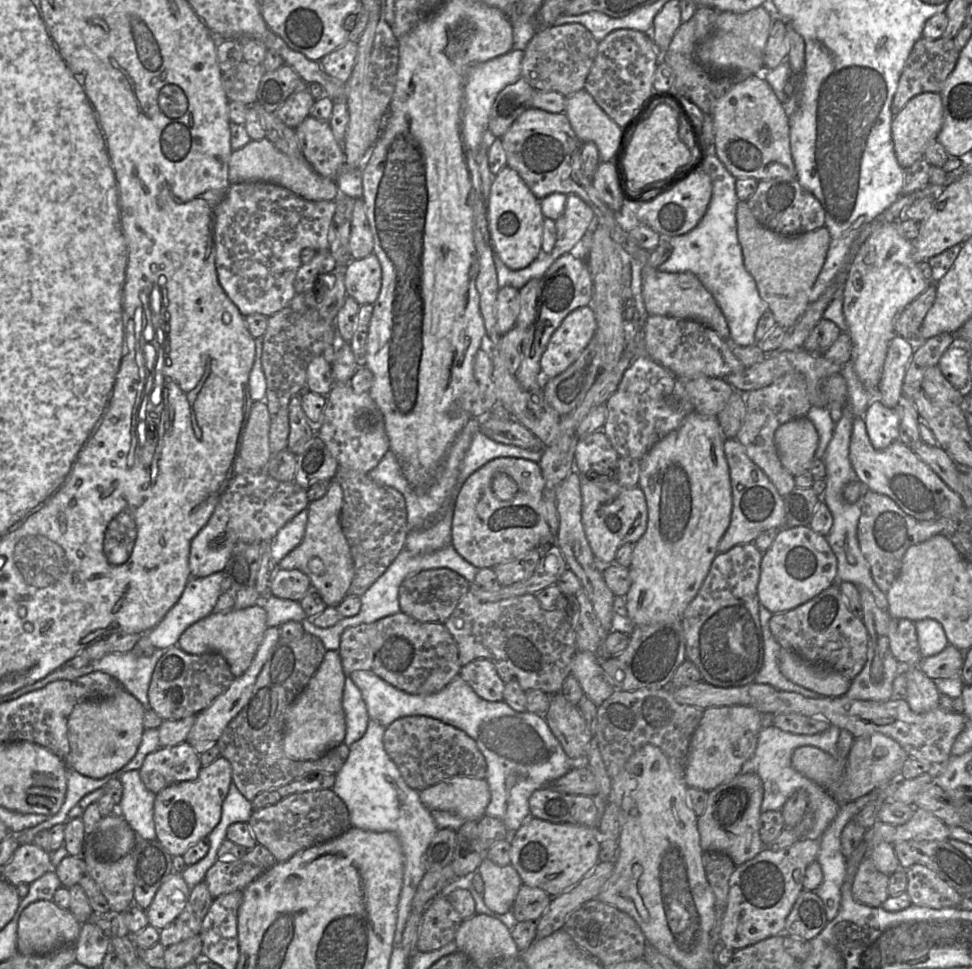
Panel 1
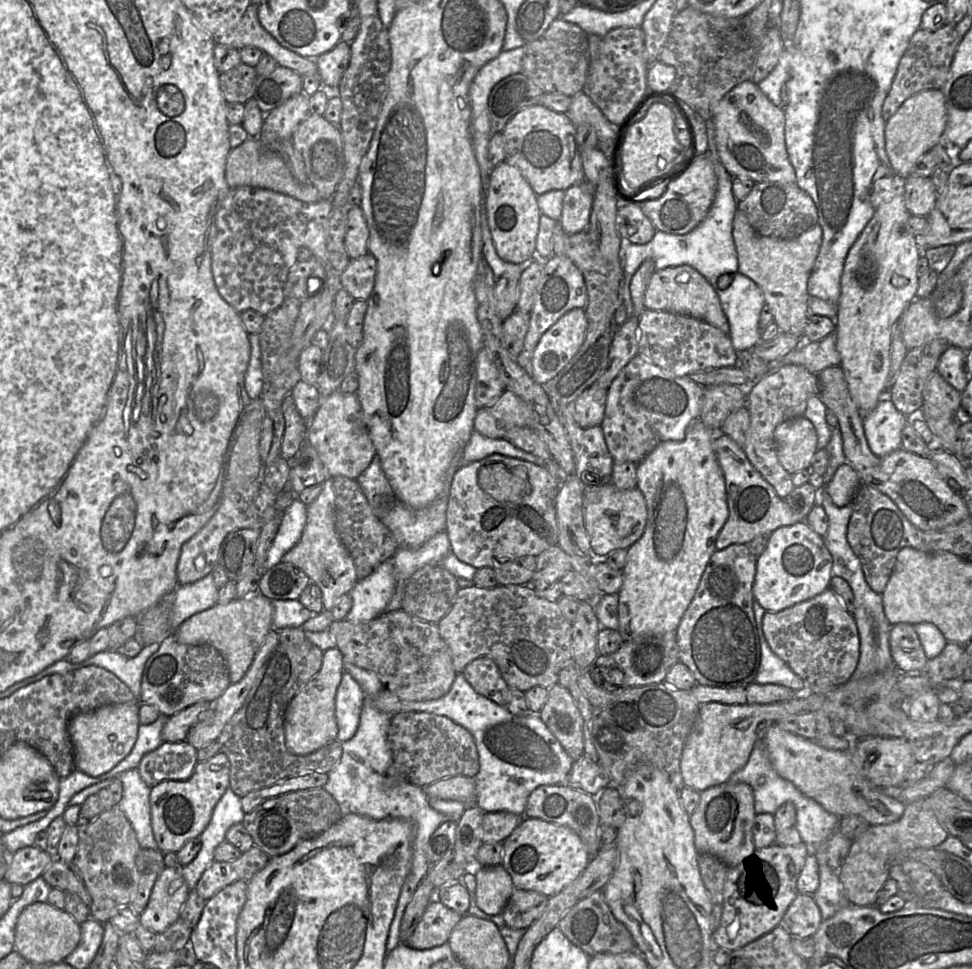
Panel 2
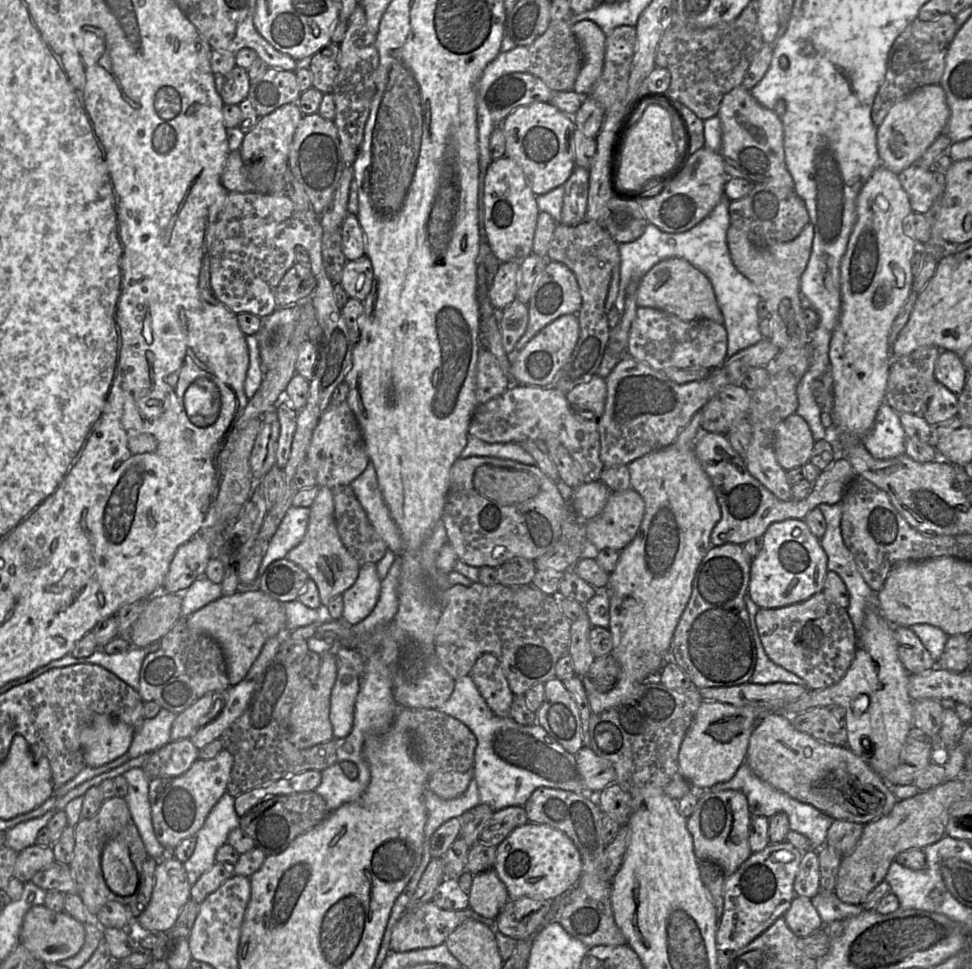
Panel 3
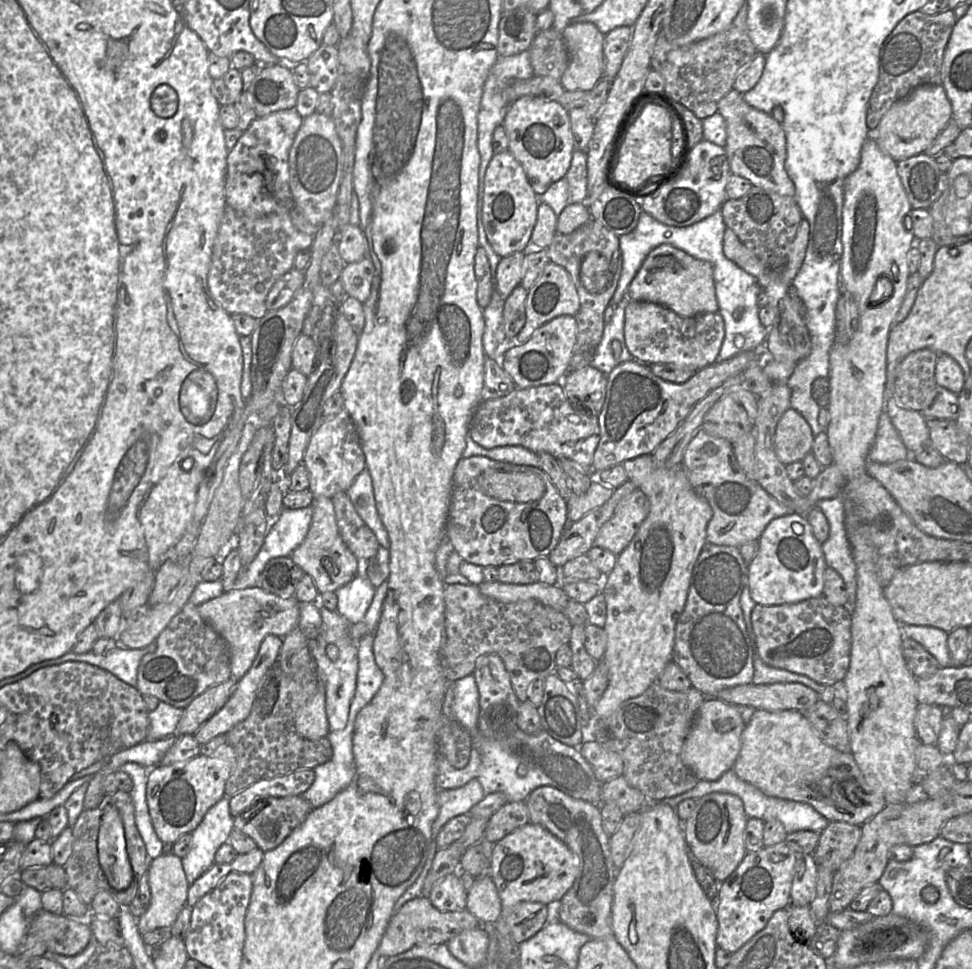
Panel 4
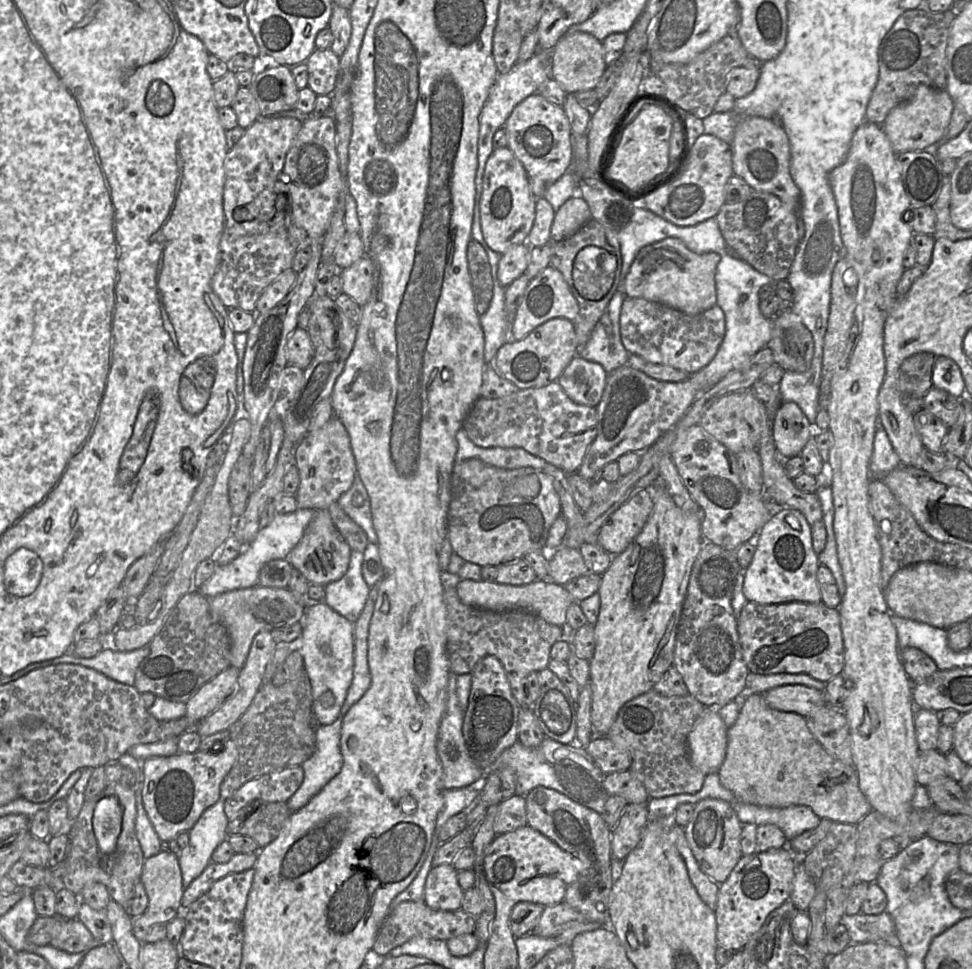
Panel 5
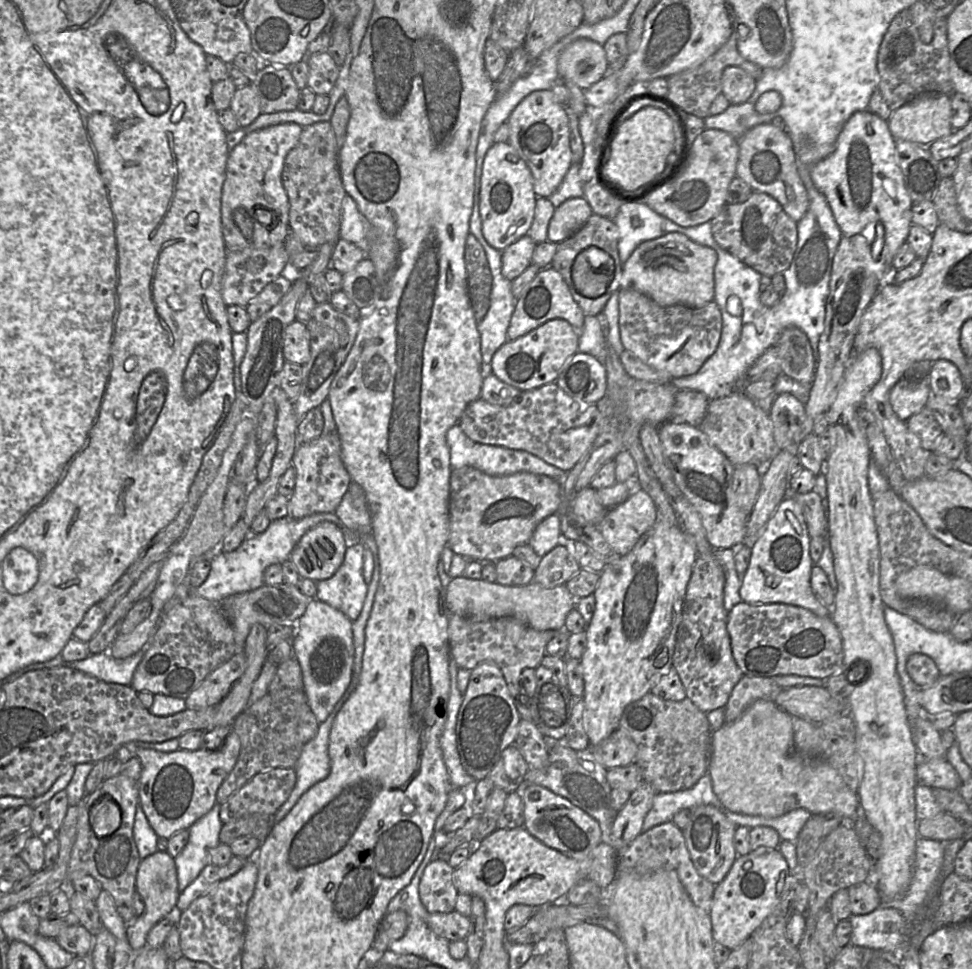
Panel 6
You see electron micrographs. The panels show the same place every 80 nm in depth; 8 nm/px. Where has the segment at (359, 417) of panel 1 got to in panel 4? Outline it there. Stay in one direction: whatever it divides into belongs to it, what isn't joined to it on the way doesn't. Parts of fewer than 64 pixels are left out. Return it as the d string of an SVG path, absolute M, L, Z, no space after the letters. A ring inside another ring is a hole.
M344 409L332 416L325 418L317 431L312 435L304 453L302 464L309 473L309 487L314 498L328 497L333 498L335 494L341 491L347 491L354 482L355 478L365 468L365 456L361 448L361 442L356 426Z

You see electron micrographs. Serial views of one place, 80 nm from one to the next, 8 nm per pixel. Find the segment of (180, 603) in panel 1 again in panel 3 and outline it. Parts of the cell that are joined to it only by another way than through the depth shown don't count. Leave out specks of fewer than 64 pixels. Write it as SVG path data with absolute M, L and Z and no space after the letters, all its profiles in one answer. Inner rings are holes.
M205 576L197 578L191 586L181 593L181 617L188 617L221 596L221 584L216 584Z

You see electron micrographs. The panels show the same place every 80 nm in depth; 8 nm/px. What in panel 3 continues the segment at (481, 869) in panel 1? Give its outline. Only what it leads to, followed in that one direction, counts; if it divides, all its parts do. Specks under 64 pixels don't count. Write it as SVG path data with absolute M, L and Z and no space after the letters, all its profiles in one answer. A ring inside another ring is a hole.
M493 868L474 875L468 894L469 908L484 918L496 919L509 901L507 888Z

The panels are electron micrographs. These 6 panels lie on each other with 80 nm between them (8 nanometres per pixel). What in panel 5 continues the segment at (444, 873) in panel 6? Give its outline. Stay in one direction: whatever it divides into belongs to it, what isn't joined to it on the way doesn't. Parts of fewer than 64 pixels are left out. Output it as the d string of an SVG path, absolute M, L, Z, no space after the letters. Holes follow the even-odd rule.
M451 864L432 867L426 877L423 900L433 910L461 909L464 890L457 878L458 871Z

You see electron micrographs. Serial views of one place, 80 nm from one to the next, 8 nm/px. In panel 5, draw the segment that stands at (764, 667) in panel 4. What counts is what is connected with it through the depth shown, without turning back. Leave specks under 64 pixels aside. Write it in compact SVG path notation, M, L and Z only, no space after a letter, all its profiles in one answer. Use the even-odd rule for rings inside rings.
M749 672L746 687L737 699L746 699L752 694L763 694L766 691L783 685L799 684L825 692L826 683L807 674L779 673L762 675Z

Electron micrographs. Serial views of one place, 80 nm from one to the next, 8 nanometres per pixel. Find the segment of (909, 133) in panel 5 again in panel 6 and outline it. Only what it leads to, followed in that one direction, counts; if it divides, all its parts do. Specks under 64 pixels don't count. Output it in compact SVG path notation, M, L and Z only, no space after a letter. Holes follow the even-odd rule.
M924 93L895 110L887 123L895 140L927 147L953 133L951 116L951 95Z

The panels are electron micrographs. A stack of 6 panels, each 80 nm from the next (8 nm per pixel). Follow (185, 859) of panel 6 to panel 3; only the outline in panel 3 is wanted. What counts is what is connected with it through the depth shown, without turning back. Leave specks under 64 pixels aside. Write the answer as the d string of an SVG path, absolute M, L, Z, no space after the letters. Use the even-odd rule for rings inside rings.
M225 792L196 832L196 846L191 857L183 863L192 886L216 863L217 850L227 843L231 830L239 825L240 817L234 807L235 797Z

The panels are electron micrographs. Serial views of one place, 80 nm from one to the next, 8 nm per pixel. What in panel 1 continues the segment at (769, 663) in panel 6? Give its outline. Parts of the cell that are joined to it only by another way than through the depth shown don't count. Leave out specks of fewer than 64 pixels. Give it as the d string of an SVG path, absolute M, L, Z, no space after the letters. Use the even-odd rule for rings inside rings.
M837 584L806 603L786 612L773 614L769 621L774 639L810 664L833 670L852 681L867 660L869 634L860 618L848 609Z

